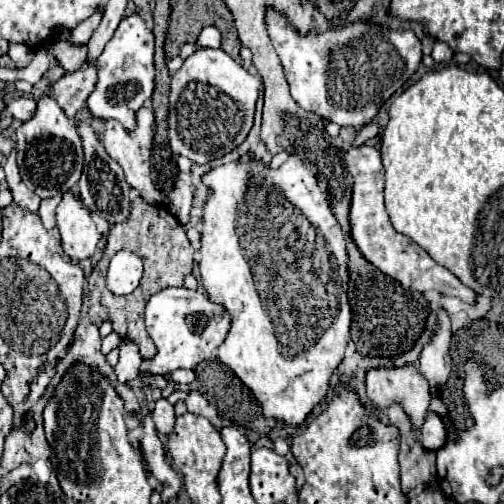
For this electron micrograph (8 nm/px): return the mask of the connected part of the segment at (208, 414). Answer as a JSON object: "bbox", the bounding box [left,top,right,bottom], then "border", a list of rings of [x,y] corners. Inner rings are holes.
{"bbox":[187,392,221,430],"border":[[[189,392],[189,398],[187,398],[187,410],[191,414],[199,414],[199,416],[205,416],[217,430],[221,430],[221,418],[217,414],[217,410],[205,400],[205,396],[201,396],[199,392]]]}

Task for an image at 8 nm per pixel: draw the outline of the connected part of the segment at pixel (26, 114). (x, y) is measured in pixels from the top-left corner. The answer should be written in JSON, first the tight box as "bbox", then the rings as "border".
{"bbox":[7,96,35,122],"border":[[[19,96],[19,98],[15,98],[15,100],[9,102],[7,112],[9,112],[15,120],[25,122],[25,120],[29,120],[29,118],[35,114],[35,100],[29,98],[29,96]]]}

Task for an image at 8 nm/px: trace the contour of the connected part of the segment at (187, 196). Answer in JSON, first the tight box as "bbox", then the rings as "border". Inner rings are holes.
{"bbox":[168,157,192,225],"border":[[[177,157],[178,175],[173,189],[168,196],[172,201],[170,212],[185,225],[190,220],[190,210],[192,206],[192,191],[188,185],[191,183],[190,170],[192,162],[185,157]]]}

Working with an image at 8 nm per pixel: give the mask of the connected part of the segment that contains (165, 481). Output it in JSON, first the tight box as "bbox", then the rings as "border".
{"bbox":[141,414,181,502],"border":[[[151,414],[145,416],[143,420],[143,438],[141,438],[141,456],[147,464],[147,470],[163,484],[161,490],[161,500],[169,502],[177,496],[181,484],[179,484],[179,476],[177,472],[173,472],[173,468],[167,464],[165,460],[165,446],[157,436],[157,430],[153,426]]]}

